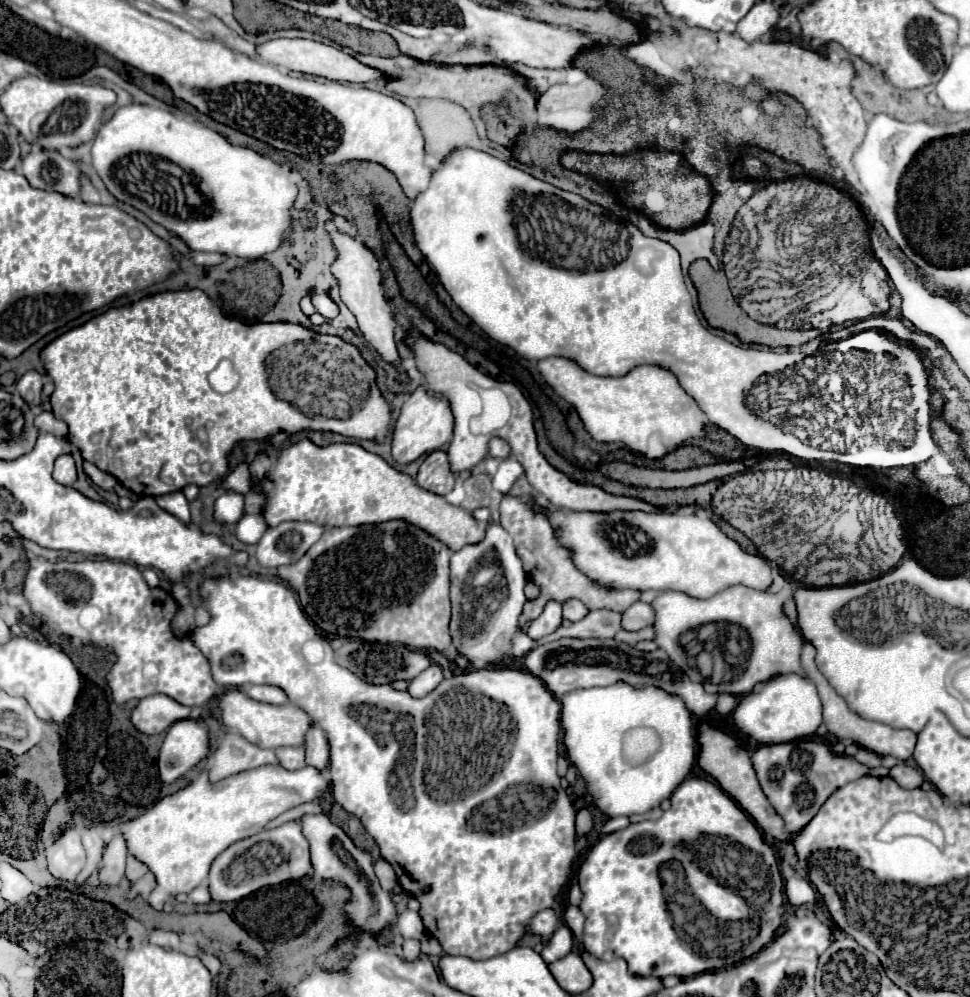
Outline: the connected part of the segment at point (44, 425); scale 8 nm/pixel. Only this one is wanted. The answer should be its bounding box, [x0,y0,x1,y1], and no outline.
[36,411,68,437]

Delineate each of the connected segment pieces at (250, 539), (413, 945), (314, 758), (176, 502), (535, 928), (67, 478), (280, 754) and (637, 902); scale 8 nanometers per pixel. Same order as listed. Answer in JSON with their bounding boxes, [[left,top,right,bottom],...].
[[236,513,268,543],[402,939,420,961],[306,725,330,771],[156,491,190,523],[528,909,560,939],[54,455,76,485],[276,747,304,771],[578,779,786,979]]

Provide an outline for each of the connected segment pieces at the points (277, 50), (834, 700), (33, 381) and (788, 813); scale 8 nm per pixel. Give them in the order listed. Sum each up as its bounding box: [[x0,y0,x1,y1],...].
[[258,39,392,83],[802,643,916,761],[16,371,42,405],[752,741,870,831]]

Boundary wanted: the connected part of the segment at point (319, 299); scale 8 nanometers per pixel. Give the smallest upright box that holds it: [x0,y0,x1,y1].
[310,291,338,319]

